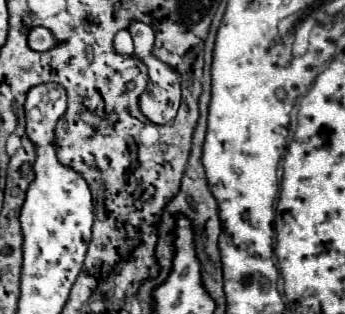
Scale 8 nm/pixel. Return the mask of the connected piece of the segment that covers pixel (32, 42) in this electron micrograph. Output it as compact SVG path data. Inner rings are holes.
M43 26L31 28L29 30L29 36L27 36L27 42L29 42L29 48L31 50L47 50L47 48L53 48L55 46L55 38Z

